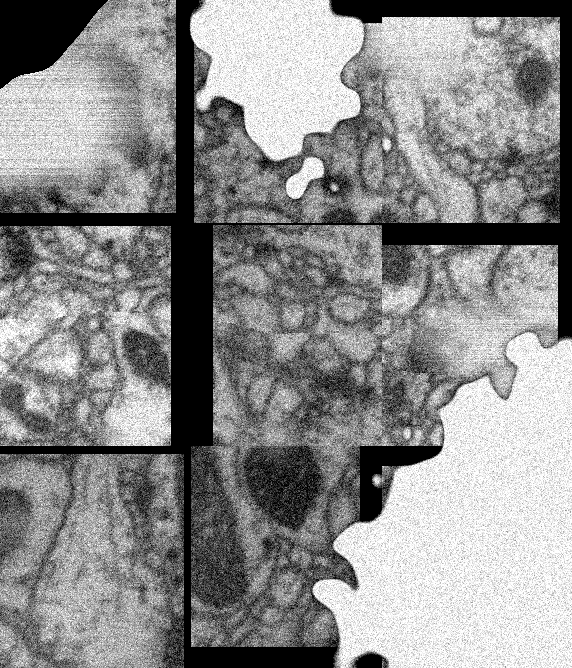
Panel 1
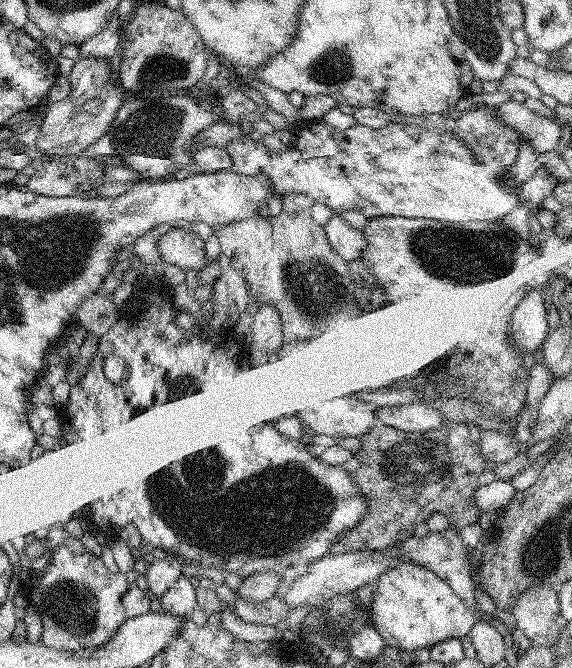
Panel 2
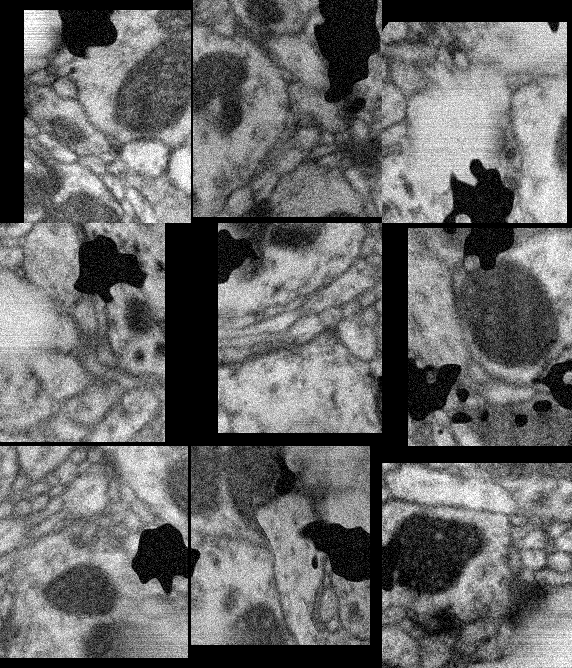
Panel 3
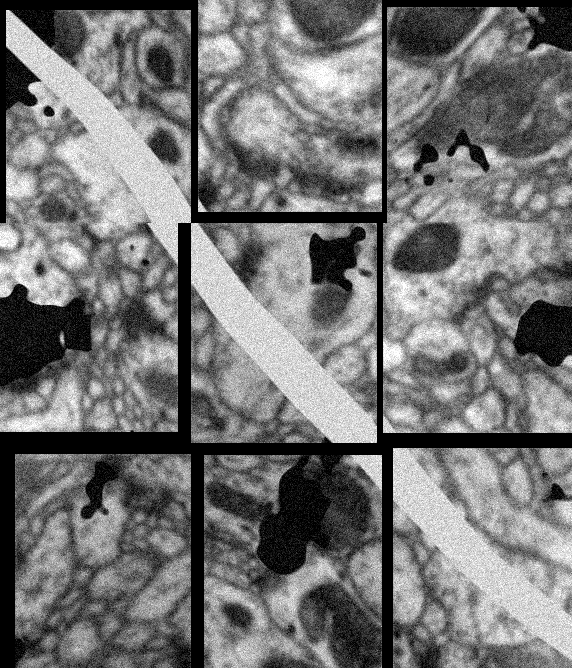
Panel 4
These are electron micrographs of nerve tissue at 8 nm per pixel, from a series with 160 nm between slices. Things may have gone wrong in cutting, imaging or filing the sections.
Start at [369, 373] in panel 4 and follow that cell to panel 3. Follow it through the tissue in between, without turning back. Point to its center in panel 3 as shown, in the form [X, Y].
[186, 169]

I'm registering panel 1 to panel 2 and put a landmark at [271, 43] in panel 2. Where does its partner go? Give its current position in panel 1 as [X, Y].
[70, 515]

